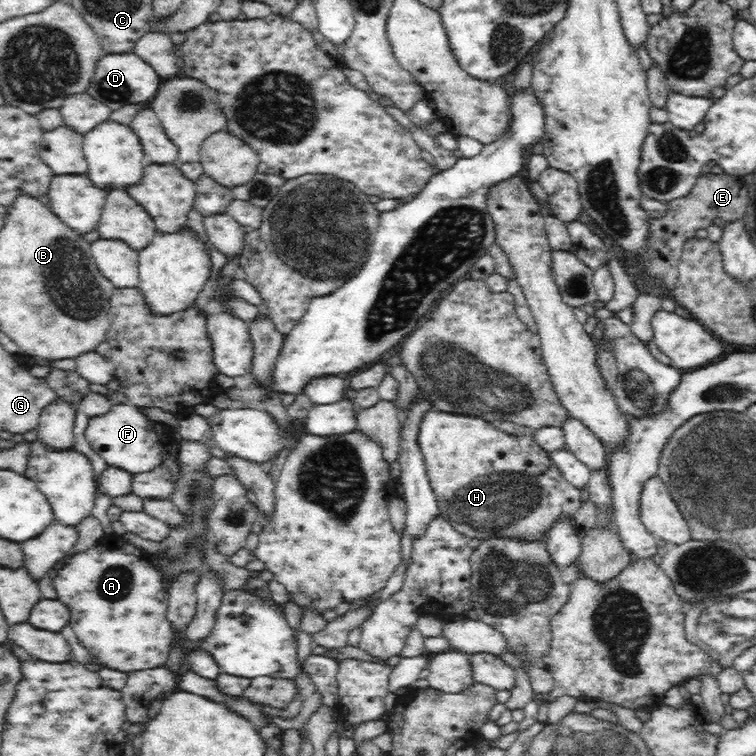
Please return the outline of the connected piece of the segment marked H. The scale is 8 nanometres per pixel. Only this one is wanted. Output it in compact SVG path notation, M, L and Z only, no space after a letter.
M431 410L420 420L417 444L424 457L426 474L436 495L441 517L471 538L484 539L494 534L520 537L526 541L542 535L547 538L546 532L554 526L554 522L562 518L573 519L575 512L580 510L580 498L584 498L584 490L565 480L548 456L549 452L533 440L533 433L512 435L483 418Z

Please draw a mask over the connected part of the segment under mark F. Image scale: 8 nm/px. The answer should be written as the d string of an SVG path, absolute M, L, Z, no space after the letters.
M132 404L115 405L105 415L90 417L84 435L94 452L98 452L106 464L132 474L154 470L157 466L163 465L172 454L176 454L178 449L178 443L170 428L160 426L156 421L152 422Z

